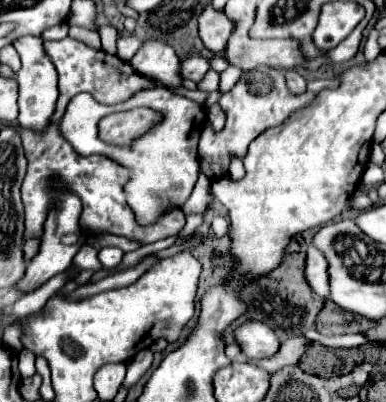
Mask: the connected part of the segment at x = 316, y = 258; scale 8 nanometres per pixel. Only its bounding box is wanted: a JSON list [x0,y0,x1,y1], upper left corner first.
[305,247,329,297]

